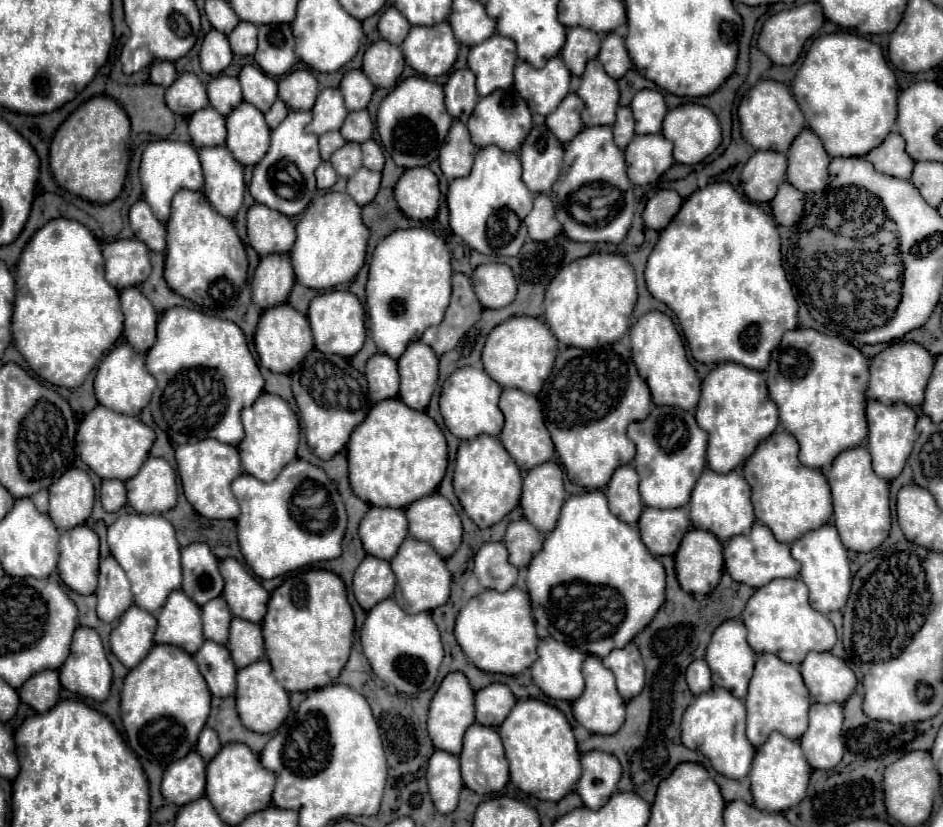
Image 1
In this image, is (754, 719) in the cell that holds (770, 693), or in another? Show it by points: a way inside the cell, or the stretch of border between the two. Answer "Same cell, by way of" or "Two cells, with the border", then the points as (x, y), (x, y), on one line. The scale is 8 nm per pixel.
Same cell, by way of (760, 720)

